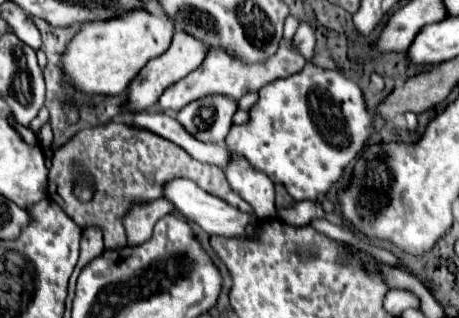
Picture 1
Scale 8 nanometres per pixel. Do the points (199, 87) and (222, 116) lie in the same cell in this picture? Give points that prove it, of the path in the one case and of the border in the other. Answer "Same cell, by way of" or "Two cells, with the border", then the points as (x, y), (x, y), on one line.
Two cells, with the border (174, 114), (185, 108), (190, 102), (201, 100), (206, 96), (222, 95), (237, 101)

